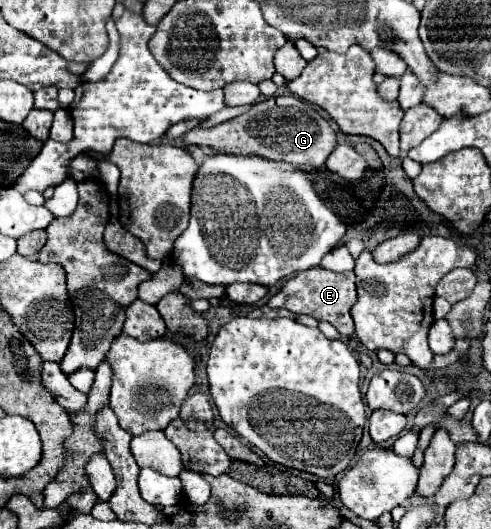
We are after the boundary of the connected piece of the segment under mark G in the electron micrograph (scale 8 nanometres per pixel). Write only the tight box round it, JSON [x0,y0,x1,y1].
[182,94,338,168]

